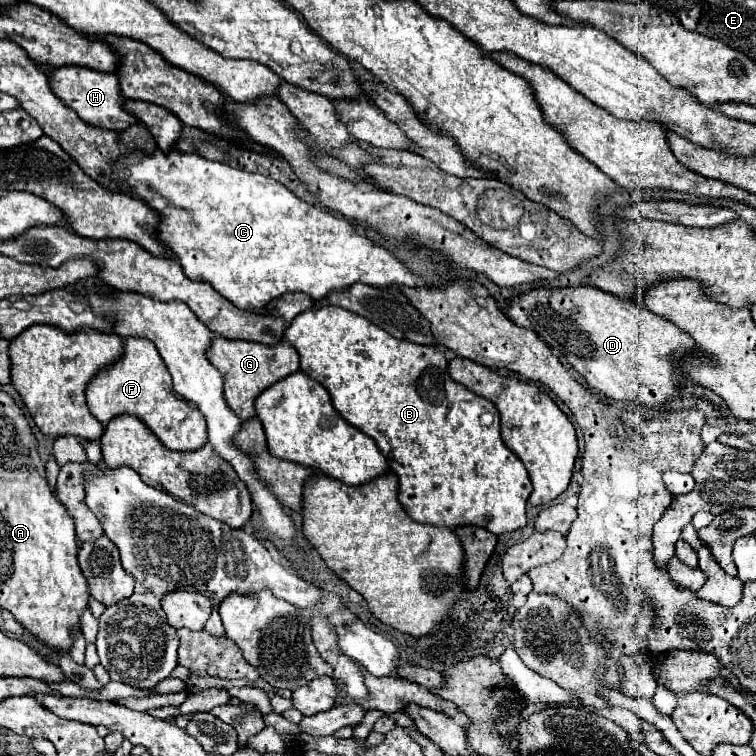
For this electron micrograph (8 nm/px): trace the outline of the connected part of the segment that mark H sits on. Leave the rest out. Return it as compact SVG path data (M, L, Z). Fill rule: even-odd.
M61 66L55 70L49 84L55 96L61 98L69 108L73 108L87 124L109 130L125 130L137 122L137 118L125 110L125 98L119 90L117 74L105 74L81 66Z

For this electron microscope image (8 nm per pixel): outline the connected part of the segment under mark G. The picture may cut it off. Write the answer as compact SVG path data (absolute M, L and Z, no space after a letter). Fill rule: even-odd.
M215 336L207 356L209 356L211 364L223 374L223 380L225 380L225 400L227 400L229 408L241 420L249 420L249 418L257 416L257 412L255 412L255 398L265 388L269 388L271 384L275 384L281 378L285 378L289 374L295 374L299 370L299 354L287 342L265 346L265 344L249 342L249 340L241 342L241 340L227 340L227 338Z

